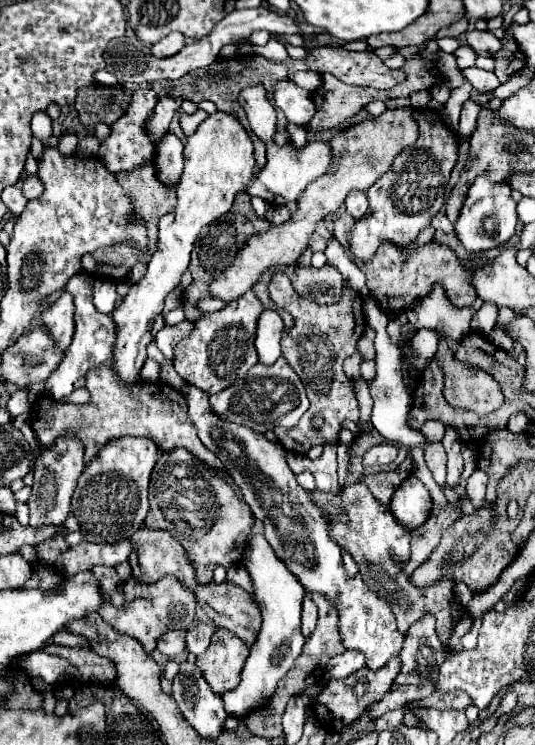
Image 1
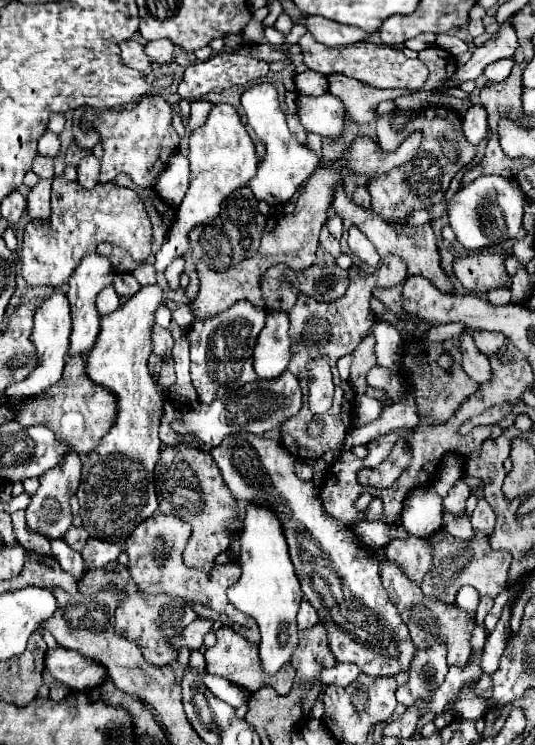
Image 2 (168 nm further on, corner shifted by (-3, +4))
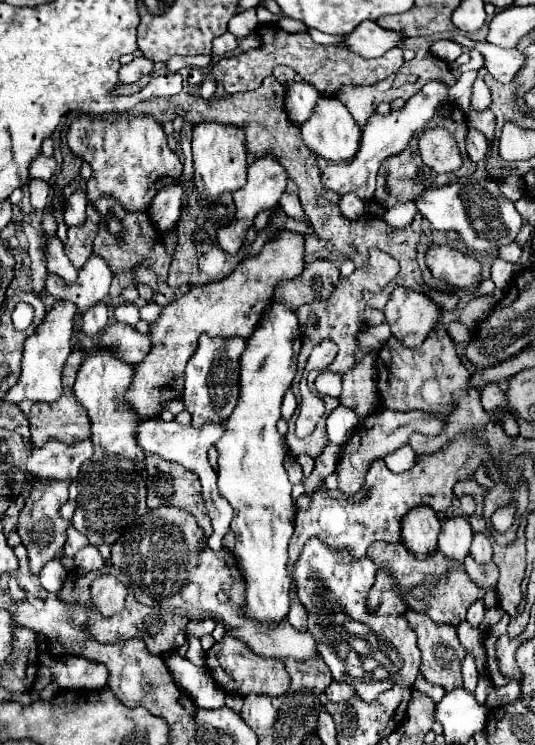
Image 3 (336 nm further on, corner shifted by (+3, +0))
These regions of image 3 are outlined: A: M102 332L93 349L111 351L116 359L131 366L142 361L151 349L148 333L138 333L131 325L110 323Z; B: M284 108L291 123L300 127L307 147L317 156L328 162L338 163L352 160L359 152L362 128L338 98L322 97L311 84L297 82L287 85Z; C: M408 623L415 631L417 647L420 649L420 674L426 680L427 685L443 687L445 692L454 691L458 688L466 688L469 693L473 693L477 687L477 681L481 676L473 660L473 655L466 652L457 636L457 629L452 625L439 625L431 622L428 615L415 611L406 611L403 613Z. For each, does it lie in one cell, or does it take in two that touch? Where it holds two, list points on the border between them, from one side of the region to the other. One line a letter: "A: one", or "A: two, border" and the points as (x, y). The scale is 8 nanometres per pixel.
A: one
B: two, border (320, 96), (316, 100), (310, 117), (300, 126)
C: two, border (467, 652), (461, 664), (463, 687)

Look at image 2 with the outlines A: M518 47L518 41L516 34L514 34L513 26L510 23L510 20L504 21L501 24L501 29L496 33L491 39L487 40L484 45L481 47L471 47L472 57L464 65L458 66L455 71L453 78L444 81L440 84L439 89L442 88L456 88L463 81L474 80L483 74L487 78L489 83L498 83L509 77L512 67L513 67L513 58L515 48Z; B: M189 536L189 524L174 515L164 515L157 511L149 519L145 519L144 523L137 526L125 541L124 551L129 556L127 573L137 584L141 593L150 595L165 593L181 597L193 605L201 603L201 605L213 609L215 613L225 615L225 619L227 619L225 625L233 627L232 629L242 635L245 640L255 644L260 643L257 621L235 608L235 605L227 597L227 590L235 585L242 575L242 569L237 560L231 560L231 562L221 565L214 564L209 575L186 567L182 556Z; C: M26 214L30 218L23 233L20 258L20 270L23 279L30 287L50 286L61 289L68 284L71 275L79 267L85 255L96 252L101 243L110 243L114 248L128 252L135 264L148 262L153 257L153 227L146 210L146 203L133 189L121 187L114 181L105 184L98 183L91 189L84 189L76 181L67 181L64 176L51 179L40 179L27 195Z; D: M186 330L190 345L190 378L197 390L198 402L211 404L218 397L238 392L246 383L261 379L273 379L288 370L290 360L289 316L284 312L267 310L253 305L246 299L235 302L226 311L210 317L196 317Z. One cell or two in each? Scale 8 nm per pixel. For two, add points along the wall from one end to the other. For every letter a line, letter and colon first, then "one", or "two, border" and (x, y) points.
A: two, border (511, 58), (501, 58), (492, 62), (481, 71), (482, 73)
B: one
C: two, border (52, 180), (48, 220), (30, 220)
D: two, border (267, 310), (264, 324), (256, 336), (252, 350), (252, 365), (258, 377)

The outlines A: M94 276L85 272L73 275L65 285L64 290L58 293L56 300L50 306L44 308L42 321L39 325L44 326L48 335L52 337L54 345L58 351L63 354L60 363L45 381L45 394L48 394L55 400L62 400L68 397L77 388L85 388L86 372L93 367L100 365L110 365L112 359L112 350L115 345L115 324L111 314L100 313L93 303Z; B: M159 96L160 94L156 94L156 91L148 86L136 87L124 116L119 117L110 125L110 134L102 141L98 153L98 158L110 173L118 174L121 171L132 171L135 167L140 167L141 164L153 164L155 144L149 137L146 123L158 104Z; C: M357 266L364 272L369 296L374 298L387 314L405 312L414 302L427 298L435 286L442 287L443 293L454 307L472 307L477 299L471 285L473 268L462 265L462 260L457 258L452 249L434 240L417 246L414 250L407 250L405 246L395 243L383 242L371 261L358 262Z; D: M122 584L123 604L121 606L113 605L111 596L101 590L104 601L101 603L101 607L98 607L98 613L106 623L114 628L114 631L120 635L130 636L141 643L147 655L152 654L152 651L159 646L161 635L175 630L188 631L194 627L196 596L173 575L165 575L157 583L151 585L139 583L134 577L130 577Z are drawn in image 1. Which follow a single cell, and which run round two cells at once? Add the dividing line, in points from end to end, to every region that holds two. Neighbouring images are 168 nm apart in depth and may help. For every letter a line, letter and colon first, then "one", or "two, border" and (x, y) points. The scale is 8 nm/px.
A: two, border (64, 290), (71, 296), (74, 306), (73, 334), (64, 354)
B: one
C: one
D: one

